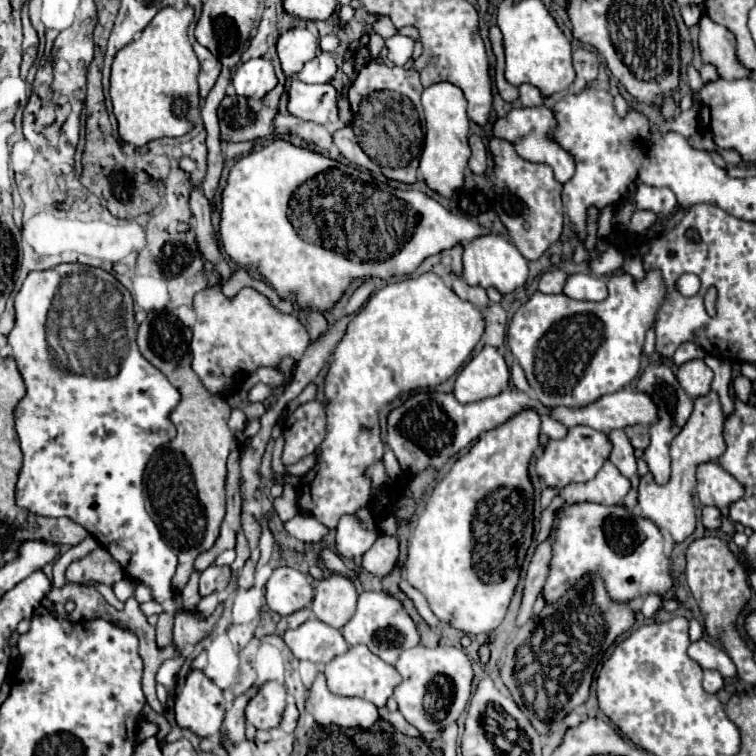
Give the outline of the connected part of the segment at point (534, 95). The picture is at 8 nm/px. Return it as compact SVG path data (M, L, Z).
M522 84L518 88L518 92L520 92L518 100L520 100L522 106L538 106L538 104L542 104L542 94L538 92L538 88L534 88L530 84Z

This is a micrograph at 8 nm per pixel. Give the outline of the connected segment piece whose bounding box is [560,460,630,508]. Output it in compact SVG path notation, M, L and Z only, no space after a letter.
M606 460L602 470L592 480L584 484L568 484L562 488L560 496L564 504L560 508L578 502L596 502L602 506L614 506L620 504L628 492L630 492L630 480L622 476L610 460Z

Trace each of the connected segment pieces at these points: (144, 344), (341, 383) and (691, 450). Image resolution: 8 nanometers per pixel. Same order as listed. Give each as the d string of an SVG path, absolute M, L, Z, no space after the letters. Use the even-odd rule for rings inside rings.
M152 312L148 318L138 326L138 348L142 356L158 368L170 384L174 384L180 392L180 402L172 412L172 422L178 428L178 436L168 442L168 448L158 448L152 456L152 460L146 466L144 472L144 494L146 494L146 510L150 518L156 522L164 542L176 552L178 556L178 570L172 578L172 588L180 592L190 574L194 572L194 558L206 550L212 548L220 534L220 524L224 518L224 482L226 482L226 458L230 454L230 444L234 442L234 434L228 428L228 418L230 418L230 406L224 398L218 398L218 394L210 394L198 380L198 376L192 370L192 332L186 328L174 314L170 312Z
M426 272L416 278L404 278L376 290L348 322L346 334L332 352L330 368L324 380L324 396L328 398L324 406L326 438L320 444L314 468L296 486L300 512L314 516L328 530L334 530L344 514L354 514L356 510L366 506L372 498L372 480L366 470L384 456L384 442L380 438L378 422L380 410L406 392L426 390L446 382L470 358L470 352L478 344L482 332L482 310L478 310L478 306L470 302L460 300L454 290L448 288L434 272Z
M708 392L702 398L694 400L694 412L684 424L682 432L672 440L670 452L672 452L672 474L666 484L656 484L654 478L644 474L638 484L638 508L640 516L652 520L660 530L666 530L672 538L672 542L682 542L686 540L694 528L696 528L696 514L694 514L694 504L692 504L692 490L696 486L696 468L704 462L718 460L724 450L724 438L722 438L722 428L724 428L724 412L720 408L720 400L716 392Z

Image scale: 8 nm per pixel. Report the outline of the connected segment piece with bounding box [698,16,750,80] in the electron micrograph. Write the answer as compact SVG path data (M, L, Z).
M702 16L700 20L698 46L702 60L714 64L722 78L738 80L750 76L750 70L742 70L742 66L738 66L738 60L734 58L734 38L730 38L730 30L718 26L708 16Z

